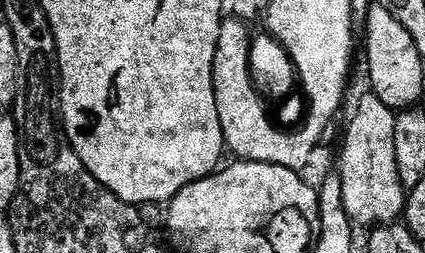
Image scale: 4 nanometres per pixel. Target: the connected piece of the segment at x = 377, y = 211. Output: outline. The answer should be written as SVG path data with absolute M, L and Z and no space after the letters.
M366 95L359 101L359 110L351 117L347 125L347 134L343 137L343 150L339 153L339 169L337 175L341 179L341 199L345 203L345 211L351 216L356 226L378 227L398 222L403 215L403 207L407 204L407 193L401 183L401 175L397 175L397 151L393 148L393 127L396 110L389 108L381 99Z

